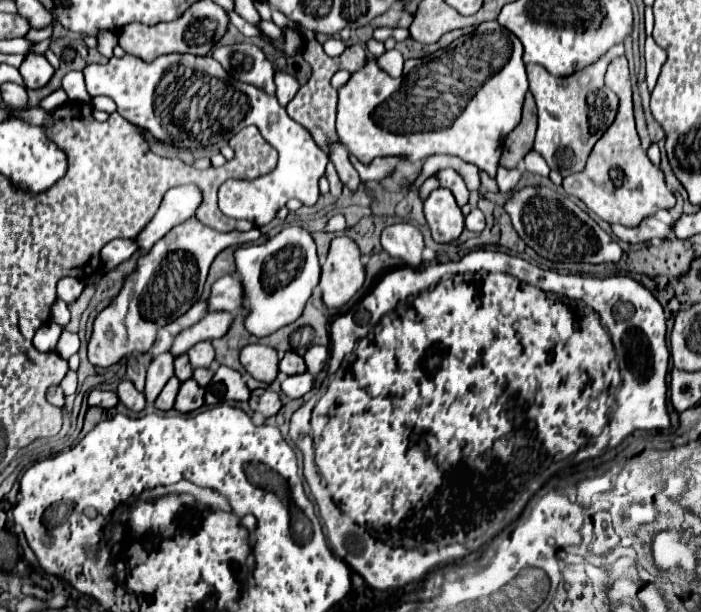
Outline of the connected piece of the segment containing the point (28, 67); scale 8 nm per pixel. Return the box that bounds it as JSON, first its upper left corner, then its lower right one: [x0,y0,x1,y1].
[20,55,54,89]

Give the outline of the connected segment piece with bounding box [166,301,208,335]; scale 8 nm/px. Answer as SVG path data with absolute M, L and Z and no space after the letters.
M198 301L188 313L184 313L184 315L182 315L180 319L176 319L174 323L166 325L166 329L168 329L172 335L178 335L180 331L184 331L184 329L196 325L206 313L208 313L208 305L206 305L206 301Z

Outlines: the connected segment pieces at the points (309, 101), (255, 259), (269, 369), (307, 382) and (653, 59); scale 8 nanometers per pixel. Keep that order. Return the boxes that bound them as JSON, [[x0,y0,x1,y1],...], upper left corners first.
[[288,40,368,153],[234,225,320,337],[240,343,278,383],[282,373,314,399],[644,37,666,91]]

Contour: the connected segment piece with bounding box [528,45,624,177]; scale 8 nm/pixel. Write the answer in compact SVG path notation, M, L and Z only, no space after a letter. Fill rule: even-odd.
M612 47L612 51L600 59L598 63L594 63L590 69L580 71L576 75L564 77L564 79L556 79L552 77L544 67L540 65L528 65L528 79L530 79L530 93L536 99L538 105L538 133L536 133L536 143L534 149L544 157L544 161L548 163L548 167L552 171L558 171L562 177L572 175L572 173L580 173L586 167L588 155L594 147L594 143L604 135L606 129L602 119L604 115L602 111L602 103L608 107L610 105L610 125L616 117L616 109L618 109L618 97L606 89L604 85L604 73L606 67L612 59L622 57L624 55L624 47ZM596 91L596 105L592 105L596 109L596 135L592 135L590 131L590 105L586 103L586 99L592 97L592 93Z

